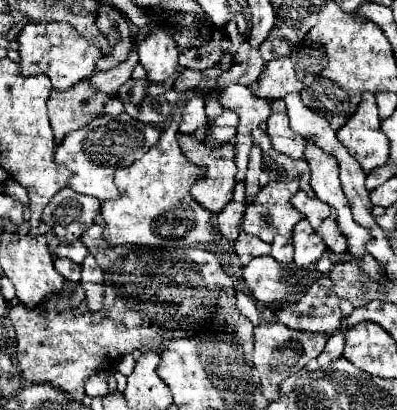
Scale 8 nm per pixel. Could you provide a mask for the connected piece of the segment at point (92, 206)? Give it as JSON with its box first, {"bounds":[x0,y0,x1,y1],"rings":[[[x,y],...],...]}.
{"bounds":[43,188,101,242],"rings":[[[63,188],[43,210],[43,222],[51,224],[61,242],[75,242],[101,212],[101,200]]]}

